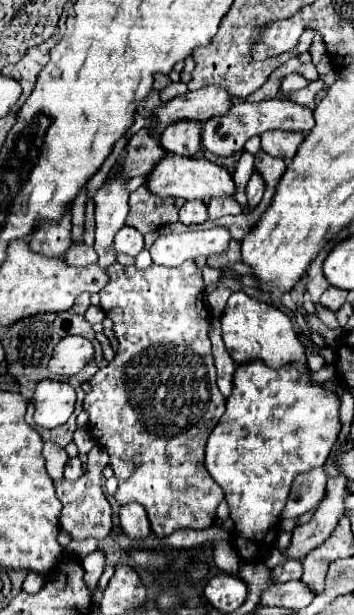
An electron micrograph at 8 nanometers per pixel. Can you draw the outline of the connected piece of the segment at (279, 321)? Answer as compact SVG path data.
M244 292L232 294L222 312L222 338L232 360L238 364L260 358L274 368L280 368L284 364L306 368L304 346L296 338L292 320L280 308L254 300Z

